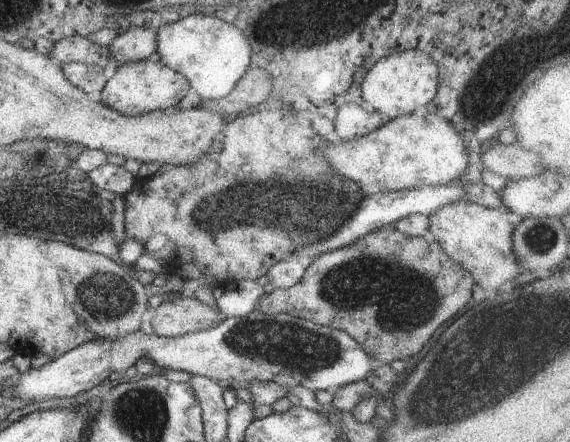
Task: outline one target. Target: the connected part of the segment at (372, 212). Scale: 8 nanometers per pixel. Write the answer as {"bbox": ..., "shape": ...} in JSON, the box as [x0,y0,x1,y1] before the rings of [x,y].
{"bbox":[286,182,468,266],"shape":[[[461,182],[456,186],[424,186],[419,189],[380,191],[374,195],[368,195],[368,198],[362,200],[360,206],[356,208],[356,214],[352,214],[352,218],[348,218],[348,220],[336,230],[336,234],[330,234],[330,236],[326,236],[326,238],[322,238],[322,240],[314,242],[314,244],[308,244],[308,246],[300,246],[300,248],[296,248],[294,252],[290,252],[290,254],[286,256],[286,259],[293,255],[294,257],[303,259],[304,262],[306,261],[306,266],[310,266],[310,264],[322,254],[350,246],[350,244],[354,244],[354,242],[357,242],[360,238],[382,228],[382,226],[393,225],[399,218],[416,213],[430,216],[436,209],[444,205],[458,201],[468,201],[463,186],[464,182]]]}

